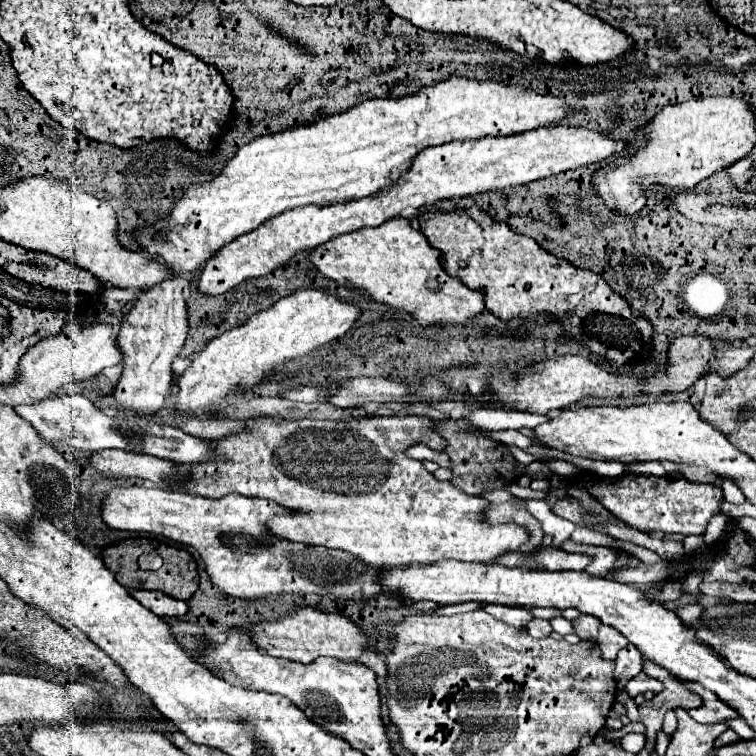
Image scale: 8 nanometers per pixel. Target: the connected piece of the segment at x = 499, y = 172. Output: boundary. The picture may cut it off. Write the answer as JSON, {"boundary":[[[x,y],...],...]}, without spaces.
{"boundary":[[[549,126],[501,138],[483,136],[479,140],[449,142],[425,148],[421,154],[415,156],[407,172],[403,172],[387,188],[367,198],[327,204],[325,208],[317,208],[315,204],[309,204],[307,208],[293,208],[291,212],[283,212],[283,216],[267,220],[267,224],[261,224],[259,228],[229,242],[221,250],[217,250],[211,260],[207,260],[199,280],[199,290],[213,296],[223,294],[247,278],[273,272],[301,250],[313,250],[335,236],[355,232],[365,226],[379,226],[391,218],[401,216],[401,212],[407,208],[433,206],[443,200],[459,202],[465,196],[475,196],[487,190],[501,192],[511,186],[527,184],[545,176],[561,174],[565,170],[601,162],[611,154],[619,152],[623,146],[623,142],[587,128]]]}

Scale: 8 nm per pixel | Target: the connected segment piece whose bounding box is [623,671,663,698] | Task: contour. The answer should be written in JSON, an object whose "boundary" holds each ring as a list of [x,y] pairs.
{"boundary":[[[641,671],[638,675],[627,682],[623,690],[626,691],[630,697],[635,698],[635,696],[643,694],[646,691],[659,693],[663,690],[663,684]]]}

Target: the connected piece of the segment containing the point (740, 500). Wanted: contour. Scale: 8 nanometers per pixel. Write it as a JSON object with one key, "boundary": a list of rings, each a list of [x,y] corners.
{"boundary":[[[723,480],[721,488],[723,488],[723,496],[727,502],[731,502],[731,504],[745,504],[747,502],[745,494],[731,480]]]}

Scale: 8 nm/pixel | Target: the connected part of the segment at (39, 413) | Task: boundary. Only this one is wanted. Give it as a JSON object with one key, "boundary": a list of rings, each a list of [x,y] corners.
{"boundary":[[[51,396],[51,400],[41,400],[39,404],[29,404],[29,406],[19,406],[15,408],[15,412],[25,418],[27,422],[31,422],[31,426],[37,430],[37,434],[47,440],[47,442],[63,442],[67,438],[73,438],[73,446],[77,450],[89,450],[89,452],[97,452],[103,448],[121,448],[127,450],[127,444],[123,444],[123,436],[119,436],[119,432],[111,432],[111,428],[115,428],[115,424],[127,424],[123,420],[115,420],[115,416],[103,414],[101,408],[97,408],[91,400],[87,400],[85,396]]]}

